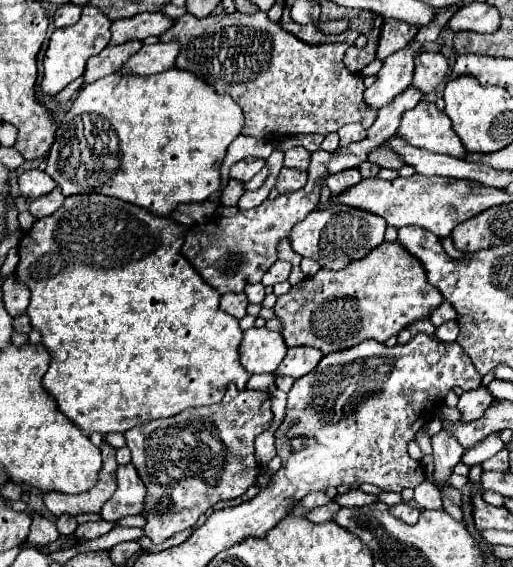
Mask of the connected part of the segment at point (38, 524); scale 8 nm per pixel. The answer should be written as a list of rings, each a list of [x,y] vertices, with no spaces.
[[[32,513],[32,527],[30,527],[29,536],[21,549],[27,549],[30,547],[36,547],[40,545],[48,545],[52,543],[54,539],[58,537],[58,531],[56,531],[56,525],[52,521],[48,521],[46,517],[38,515],[38,513]]]

